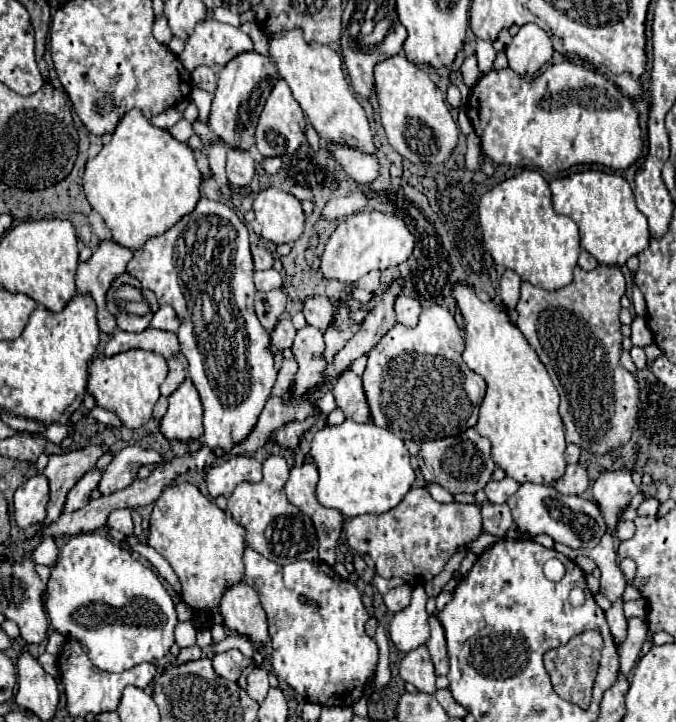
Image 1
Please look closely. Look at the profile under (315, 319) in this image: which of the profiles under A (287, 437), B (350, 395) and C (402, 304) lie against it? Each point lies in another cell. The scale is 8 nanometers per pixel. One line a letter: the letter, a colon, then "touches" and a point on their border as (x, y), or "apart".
A: apart
B: apart
C: apart

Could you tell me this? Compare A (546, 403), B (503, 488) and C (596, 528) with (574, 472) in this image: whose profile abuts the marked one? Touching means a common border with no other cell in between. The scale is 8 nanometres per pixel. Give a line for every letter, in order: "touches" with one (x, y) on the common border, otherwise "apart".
A: touches (560, 476)
B: apart
C: touches (563, 493)

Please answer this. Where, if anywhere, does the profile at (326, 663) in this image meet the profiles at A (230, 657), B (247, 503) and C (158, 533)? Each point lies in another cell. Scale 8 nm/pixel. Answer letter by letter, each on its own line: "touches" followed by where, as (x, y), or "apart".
A: apart
B: touches (275, 561)
C: touches (243, 563)

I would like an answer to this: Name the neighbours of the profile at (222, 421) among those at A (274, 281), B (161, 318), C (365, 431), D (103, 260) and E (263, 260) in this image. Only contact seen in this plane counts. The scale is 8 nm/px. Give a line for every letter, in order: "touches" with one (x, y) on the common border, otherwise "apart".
A: touches (254, 282)
B: touches (175, 312)
C: apart
D: touches (129, 261)
E: touches (252, 258)

